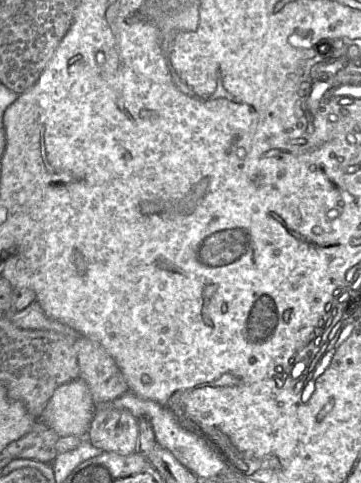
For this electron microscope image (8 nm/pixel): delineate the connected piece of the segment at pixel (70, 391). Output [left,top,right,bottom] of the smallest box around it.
[39,379,96,438]

